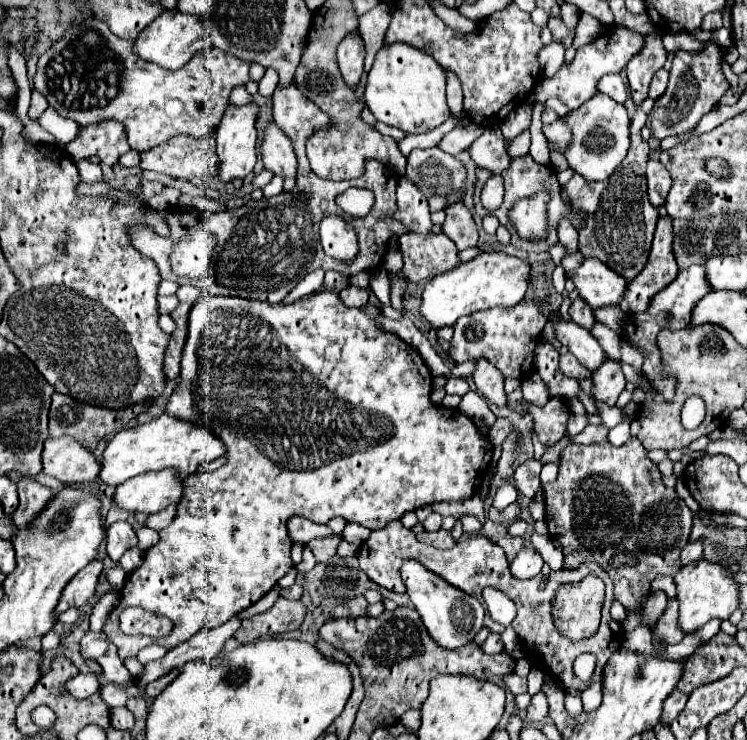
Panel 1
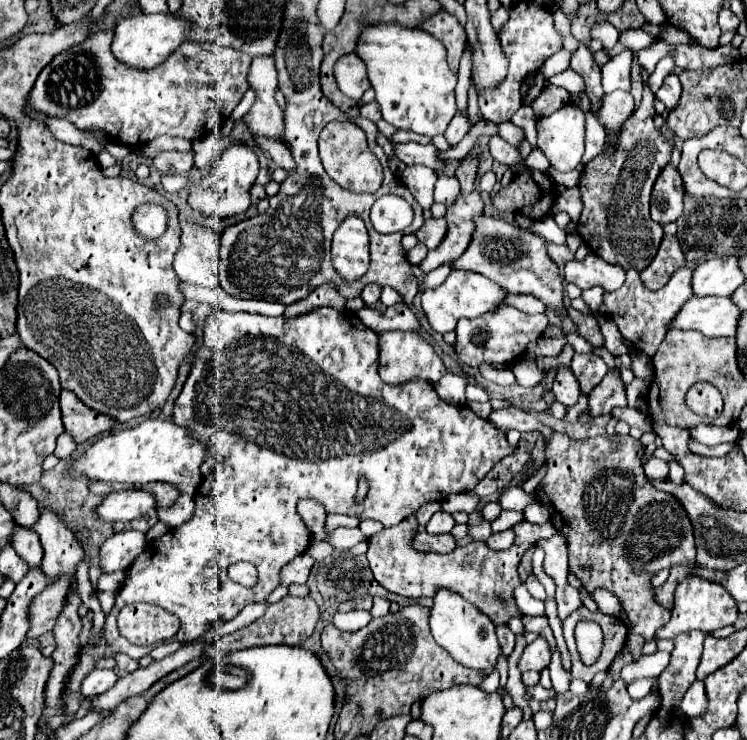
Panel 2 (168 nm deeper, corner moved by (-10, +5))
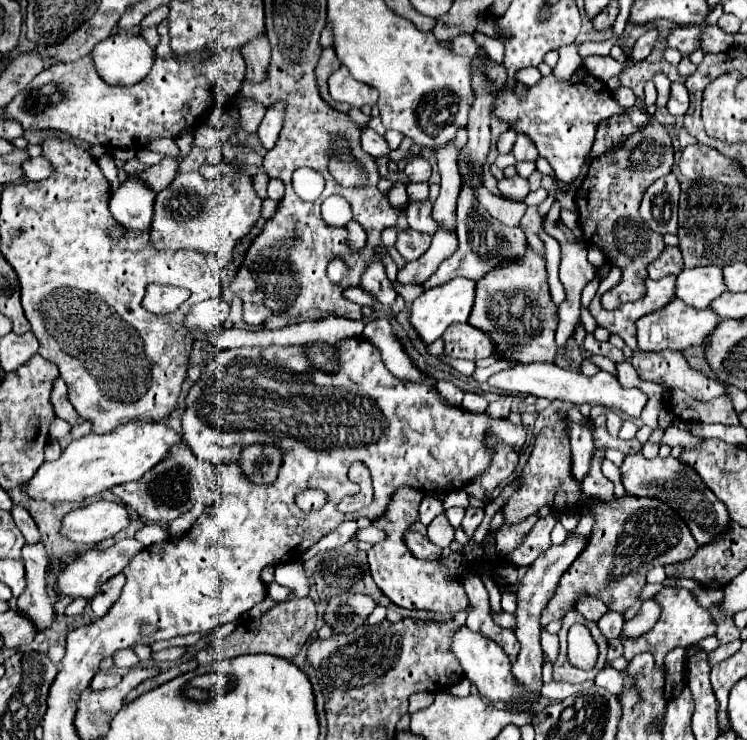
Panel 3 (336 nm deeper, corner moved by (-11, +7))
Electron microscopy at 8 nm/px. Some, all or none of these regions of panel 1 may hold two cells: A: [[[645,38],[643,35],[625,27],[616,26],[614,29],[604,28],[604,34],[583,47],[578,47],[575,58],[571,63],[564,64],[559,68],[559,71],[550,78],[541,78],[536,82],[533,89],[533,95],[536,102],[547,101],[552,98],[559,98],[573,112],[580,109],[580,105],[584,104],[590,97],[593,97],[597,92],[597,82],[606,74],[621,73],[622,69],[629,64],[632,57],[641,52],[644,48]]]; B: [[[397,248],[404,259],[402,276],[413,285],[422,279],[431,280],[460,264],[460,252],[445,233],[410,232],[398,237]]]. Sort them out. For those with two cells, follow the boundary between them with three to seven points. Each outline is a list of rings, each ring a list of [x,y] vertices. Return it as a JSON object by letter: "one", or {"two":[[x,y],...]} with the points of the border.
{"A":"one","B":"one"}

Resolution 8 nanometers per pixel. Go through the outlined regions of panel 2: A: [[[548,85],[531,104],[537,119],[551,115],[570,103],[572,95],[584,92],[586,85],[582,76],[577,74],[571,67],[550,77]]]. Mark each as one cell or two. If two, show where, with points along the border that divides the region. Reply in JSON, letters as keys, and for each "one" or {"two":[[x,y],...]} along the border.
{"A":{"two":[[548,83],[563,86],[572,94]]}}

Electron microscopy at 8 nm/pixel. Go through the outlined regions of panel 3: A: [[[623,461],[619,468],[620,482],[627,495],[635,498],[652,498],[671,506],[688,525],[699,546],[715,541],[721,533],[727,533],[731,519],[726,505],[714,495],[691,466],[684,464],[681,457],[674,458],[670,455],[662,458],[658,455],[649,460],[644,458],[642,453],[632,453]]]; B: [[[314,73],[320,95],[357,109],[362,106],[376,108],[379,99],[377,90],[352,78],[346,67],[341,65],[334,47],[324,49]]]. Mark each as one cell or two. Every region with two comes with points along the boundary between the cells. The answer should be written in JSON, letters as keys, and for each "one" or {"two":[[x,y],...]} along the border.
{"A":"one","B":{"two":[[341,65],[326,81],[328,96]]}}

